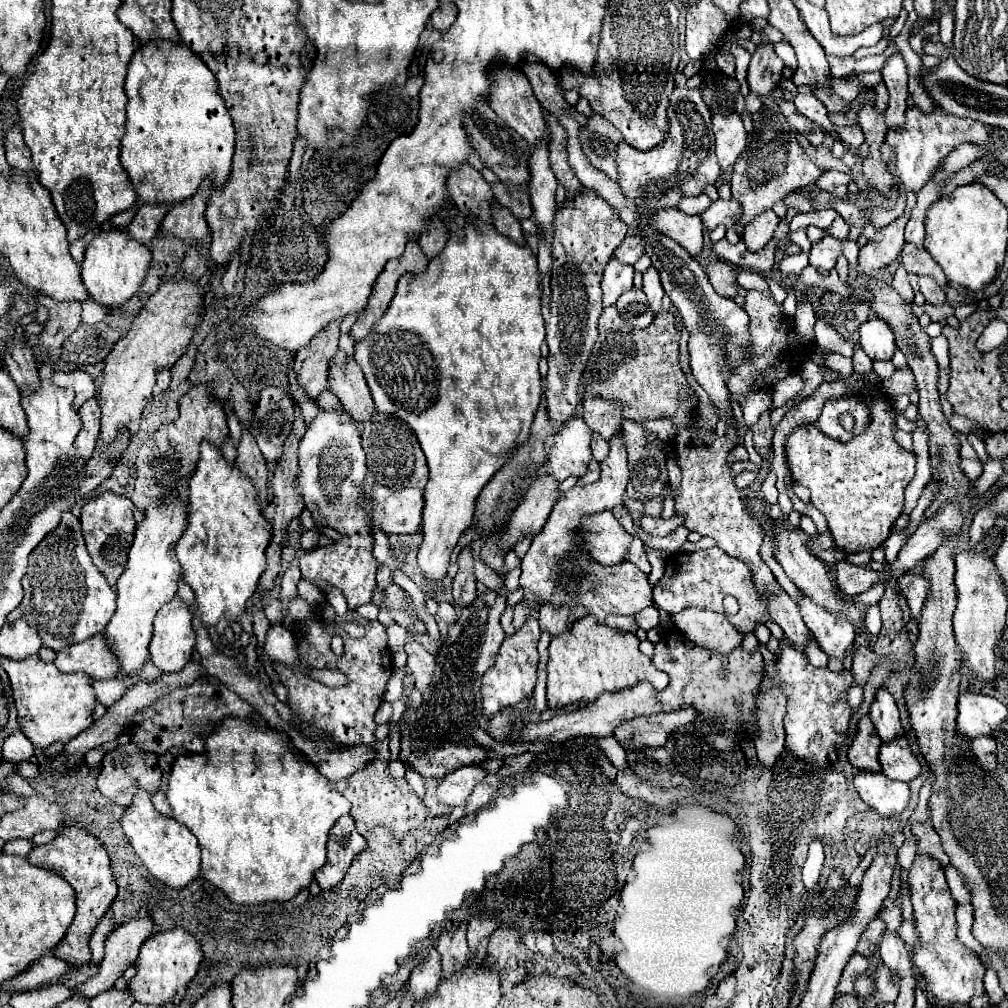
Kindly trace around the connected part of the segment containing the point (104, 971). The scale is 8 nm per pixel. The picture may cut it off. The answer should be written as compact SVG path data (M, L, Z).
M148 911L136 913L132 921L116 927L106 939L106 955L100 963L98 975L78 985L74 991L84 997L96 997L98 993L114 987L114 981L122 977L122 973L136 963L140 945L154 933L154 921L148 917Z

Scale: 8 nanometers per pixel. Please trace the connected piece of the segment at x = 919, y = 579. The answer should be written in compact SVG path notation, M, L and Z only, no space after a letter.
M904 573L900 579L898 579L898 587L900 587L900 593L906 597L908 601L908 607L910 607L910 615L912 619L918 619L920 617L920 611L922 611L922 605L924 605L924 599L926 599L926 589L928 589L928 581L924 581L924 577L918 573Z

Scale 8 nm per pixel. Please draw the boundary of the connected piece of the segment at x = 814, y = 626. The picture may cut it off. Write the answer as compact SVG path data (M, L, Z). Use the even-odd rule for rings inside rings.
M806 595L798 601L798 607L806 627L812 631L824 653L842 659L846 651L852 651L856 629L852 629L848 621L840 621L840 617L832 617L832 613L824 611L824 607L816 605Z

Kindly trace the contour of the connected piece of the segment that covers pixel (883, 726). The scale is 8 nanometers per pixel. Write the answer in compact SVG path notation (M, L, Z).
M878 689L870 705L870 719L882 741L892 741L894 737L902 735L898 707L894 703L894 697L886 689Z

